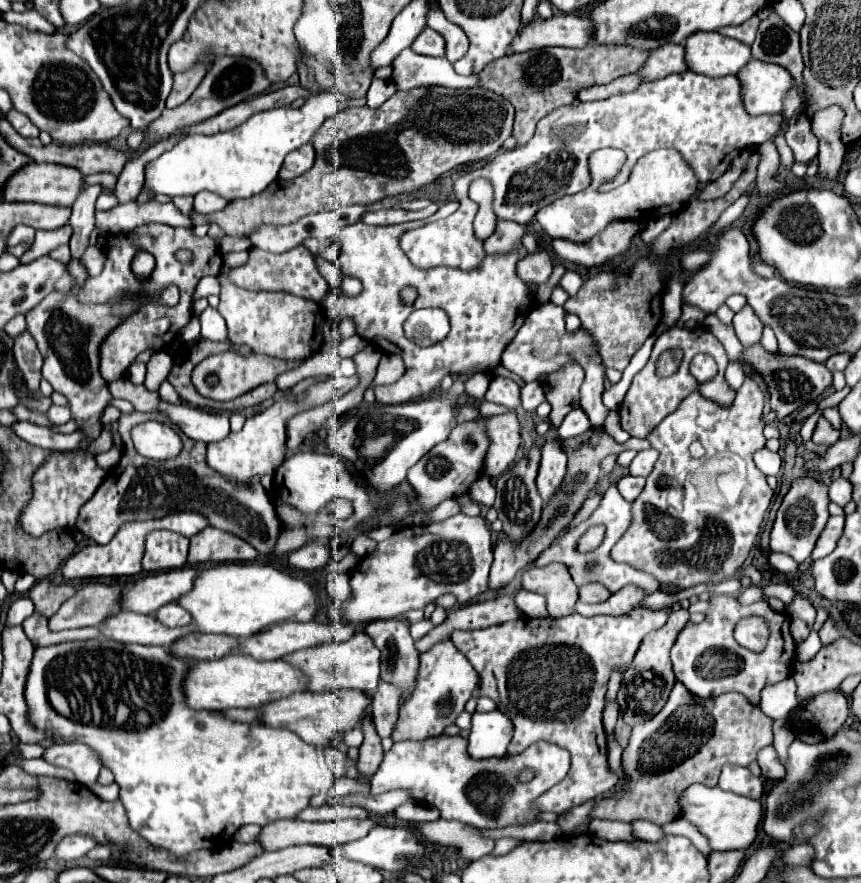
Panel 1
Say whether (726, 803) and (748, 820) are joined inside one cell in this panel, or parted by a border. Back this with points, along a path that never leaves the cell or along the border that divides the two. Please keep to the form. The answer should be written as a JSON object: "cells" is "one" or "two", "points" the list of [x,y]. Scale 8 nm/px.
{"cells":"one","points":[[746,822]]}

